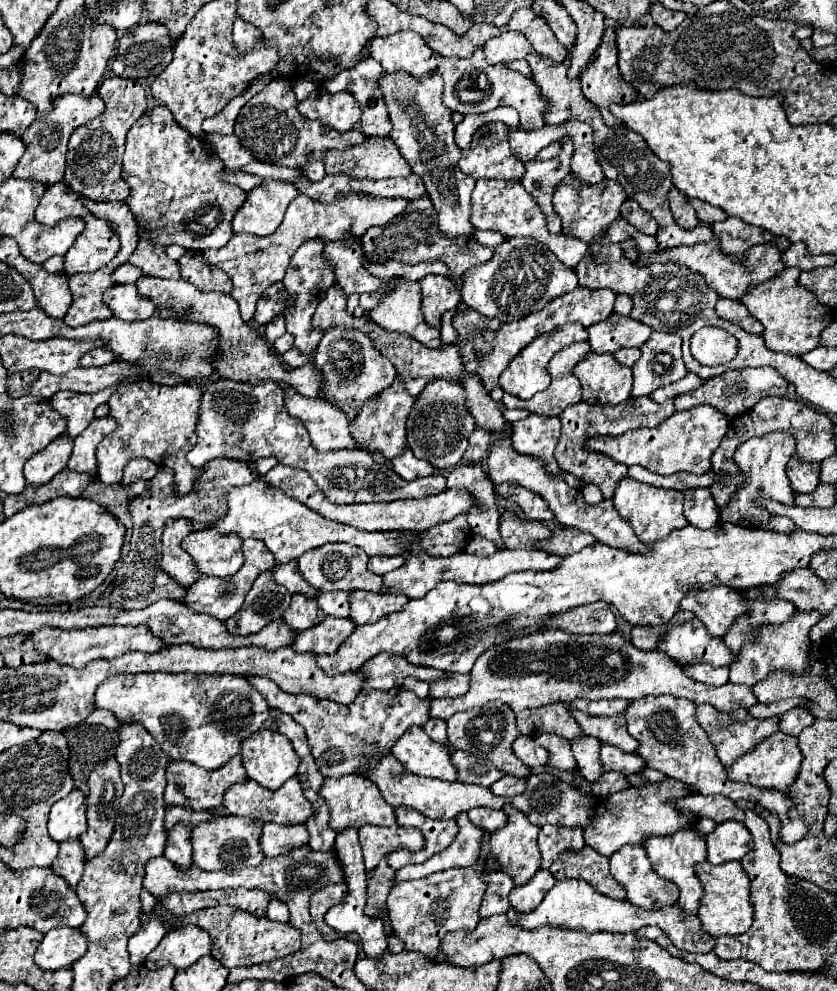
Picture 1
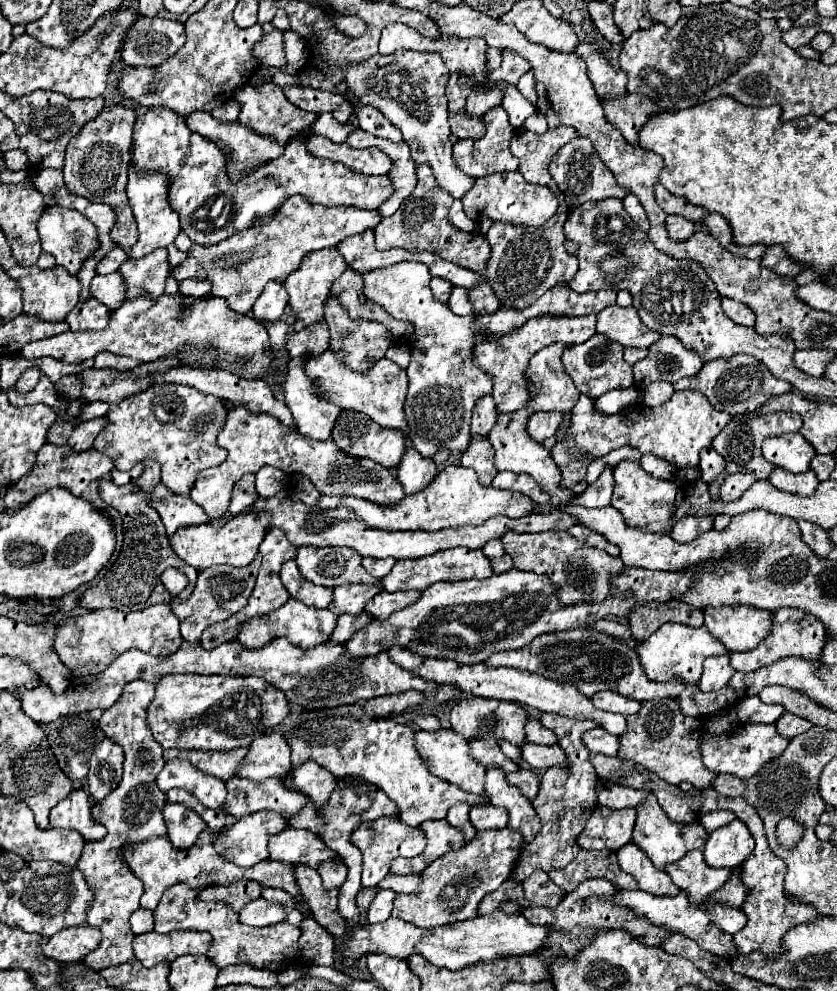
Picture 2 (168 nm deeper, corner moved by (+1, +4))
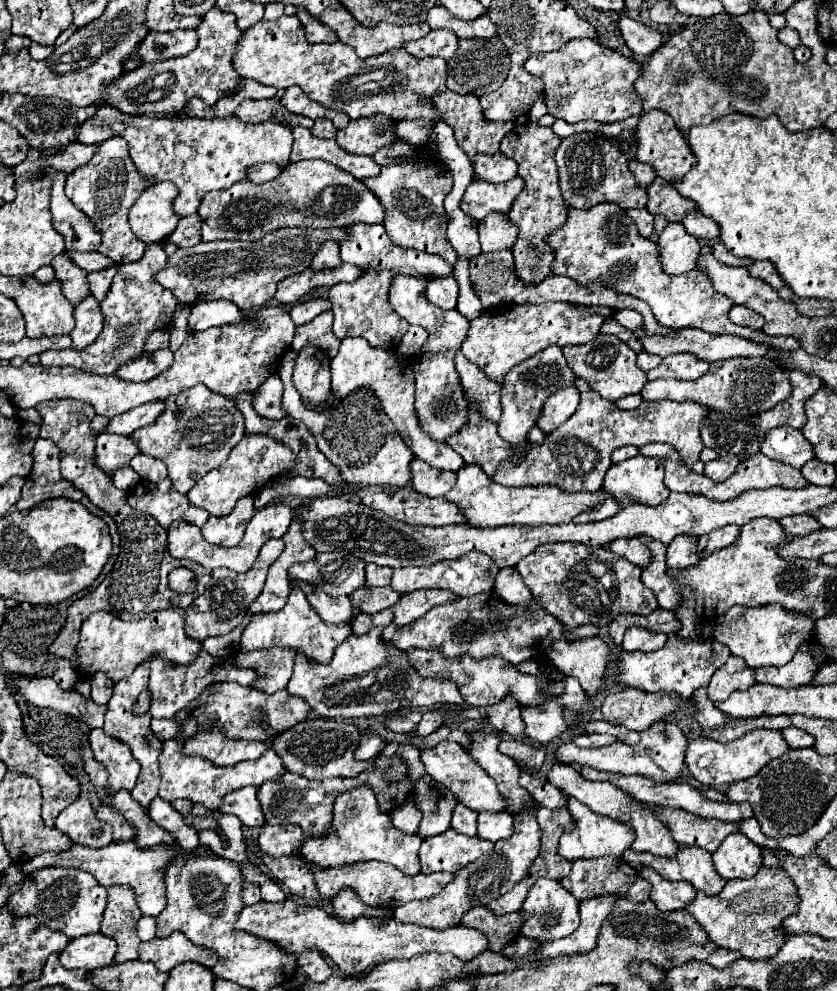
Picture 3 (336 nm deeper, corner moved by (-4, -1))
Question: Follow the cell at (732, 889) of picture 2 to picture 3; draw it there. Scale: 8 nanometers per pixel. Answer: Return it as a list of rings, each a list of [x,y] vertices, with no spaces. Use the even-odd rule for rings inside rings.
[[[762,867],[756,877],[728,881],[720,895],[708,897],[698,893],[686,911],[694,915],[716,945],[738,951],[748,959],[764,959],[776,955],[784,945],[786,937],[780,931],[782,921],[792,915],[798,905],[800,897],[788,873],[782,867]]]

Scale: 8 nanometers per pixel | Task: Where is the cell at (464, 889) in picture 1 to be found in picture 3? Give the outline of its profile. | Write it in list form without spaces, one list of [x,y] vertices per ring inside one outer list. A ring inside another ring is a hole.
[[[532,801],[532,805],[534,805],[534,811],[530,811],[530,813],[520,811],[520,815],[516,815],[516,819],[520,819],[520,823],[516,823],[512,837],[500,839],[494,845],[492,853],[482,855],[480,859],[468,863],[458,873],[454,873],[454,881],[448,883],[440,891],[440,895],[434,895],[432,899],[424,899],[424,901],[404,903],[394,909],[394,917],[402,923],[418,923],[424,927],[446,929],[446,927],[458,925],[462,915],[468,909],[472,909],[476,905],[488,905],[490,901],[506,895],[518,881],[524,879],[524,873],[528,873],[530,865],[534,863],[534,859],[538,857],[538,851],[540,851],[542,831],[536,821],[536,801]]]

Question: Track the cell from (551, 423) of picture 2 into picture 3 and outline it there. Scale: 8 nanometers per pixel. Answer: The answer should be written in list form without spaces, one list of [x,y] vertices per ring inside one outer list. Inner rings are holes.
[[[566,387],[556,391],[552,399],[546,399],[544,411],[540,413],[540,423],[536,423],[544,433],[552,433],[558,425],[562,425],[578,407],[578,391],[574,387]]]

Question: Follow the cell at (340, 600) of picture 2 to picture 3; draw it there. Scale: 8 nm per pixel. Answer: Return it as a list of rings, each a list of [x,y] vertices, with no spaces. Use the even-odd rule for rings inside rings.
[[[390,585],[388,587],[378,587],[378,589],[360,587],[350,595],[354,609],[360,611],[360,613],[368,613],[368,615],[380,613],[380,611],[392,607],[400,597],[402,595],[398,591],[392,591]]]

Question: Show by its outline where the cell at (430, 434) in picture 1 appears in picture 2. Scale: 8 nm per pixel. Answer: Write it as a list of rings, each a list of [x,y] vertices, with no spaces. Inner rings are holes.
[[[399,262],[383,270],[369,270],[363,274],[363,294],[371,302],[383,306],[383,310],[387,310],[387,314],[393,318],[407,320],[415,326],[419,344],[417,352],[411,354],[411,364],[407,368],[409,390],[405,398],[405,420],[409,428],[407,440],[423,458],[433,458],[439,450],[457,454],[467,450],[471,442],[469,424],[475,402],[491,394],[491,376],[485,370],[479,370],[473,360],[477,342],[475,330],[481,330],[485,338],[497,340],[537,316],[587,316],[597,314],[607,306],[615,306],[613,290],[577,294],[569,286],[555,286],[547,290],[547,294],[543,294],[537,304],[525,310],[499,308],[495,314],[485,316],[457,316],[449,310],[447,304],[433,300],[429,280],[431,274],[427,266],[419,262]]]

